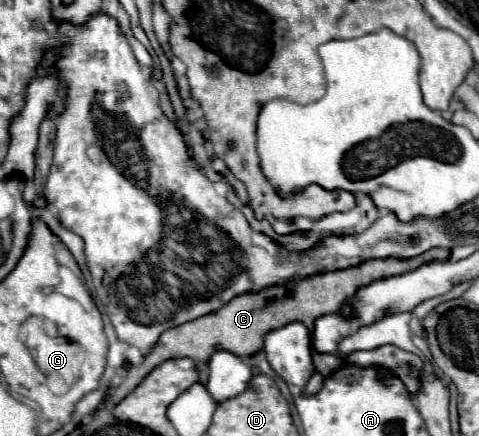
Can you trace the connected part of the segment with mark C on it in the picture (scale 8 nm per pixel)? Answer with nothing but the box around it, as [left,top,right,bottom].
[108,249,450,407]

